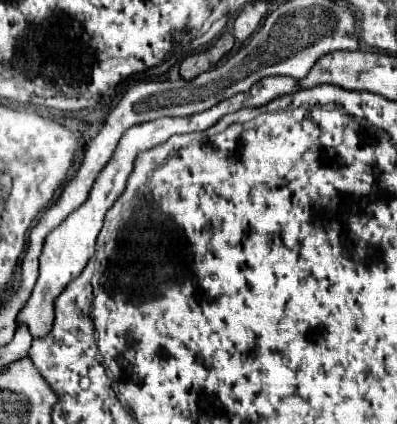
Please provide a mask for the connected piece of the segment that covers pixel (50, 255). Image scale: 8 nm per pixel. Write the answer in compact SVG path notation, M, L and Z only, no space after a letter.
M265 77L261 79L259 83L255 83L249 91L245 93L237 93L221 103L217 103L215 107L211 107L209 111L203 111L203 113L195 113L195 115L189 115L189 117L161 117L161 119L155 119L155 121L147 121L147 123L141 123L141 125L135 125L131 127L129 131L125 131L123 139L119 141L117 149L115 149L115 155L111 157L111 161L107 163L107 167L99 173L91 193L89 193L89 199L79 207L75 209L57 229L53 229L47 239L45 239L45 247L43 247L43 255L41 255L41 269L39 269L39 279L37 279L37 285L33 289L33 295L31 299L27 301L27 305L23 307L21 315L17 315L17 325L27 325L29 333L33 335L33 339L41 339L45 337L49 331L51 331L51 325L53 325L53 317L55 317L55 311L53 311L53 303L57 299L57 295L77 277L81 275L81 271L85 269L87 261L93 257L95 253L95 239L103 227L103 219L105 219L105 213L109 211L109 207L113 207L113 203L117 201L117 197L125 191L127 187L127 179L133 171L133 163L135 163L135 157L147 149L153 149L161 143L165 143L171 135L179 135L179 133L193 133L193 131L205 131L209 127L213 127L223 115L227 113L233 113L233 111L239 111L243 107L261 107L261 105L267 105L269 101L273 101L275 97L279 95L287 95L287 93L293 93L297 91L299 85L297 81L293 81L291 77Z

